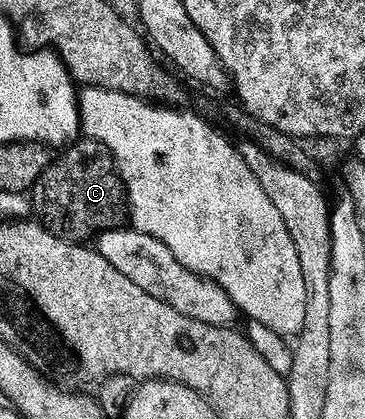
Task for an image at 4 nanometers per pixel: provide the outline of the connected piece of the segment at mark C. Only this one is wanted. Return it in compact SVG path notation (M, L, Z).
M80 139L66 146L37 179L29 200L38 224L61 241L87 243L90 237L95 239L102 233L124 228L129 221L127 188L119 176L115 156L109 147L94 139Z

